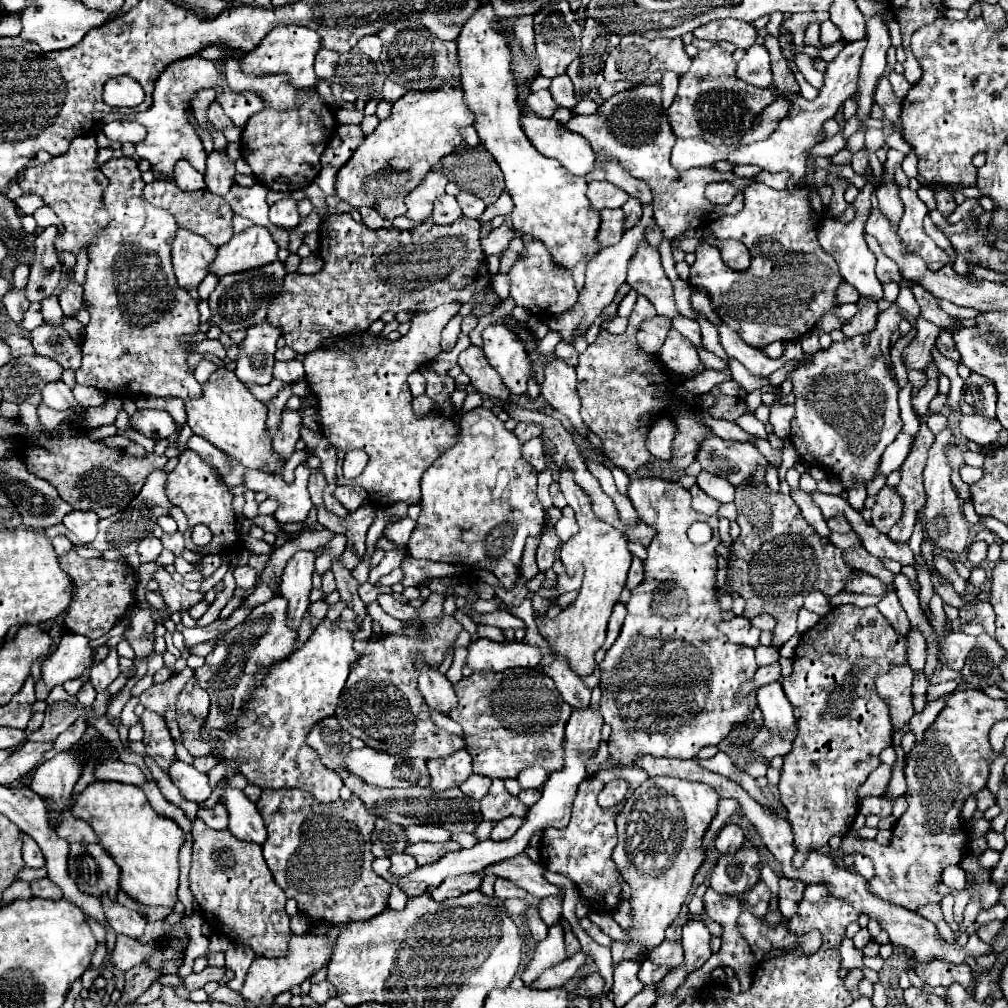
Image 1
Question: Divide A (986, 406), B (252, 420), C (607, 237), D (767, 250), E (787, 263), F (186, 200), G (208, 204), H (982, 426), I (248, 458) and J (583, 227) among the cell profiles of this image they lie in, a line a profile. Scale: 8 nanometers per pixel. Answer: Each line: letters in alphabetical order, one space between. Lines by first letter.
A
B I
C
D E
F G
H
J

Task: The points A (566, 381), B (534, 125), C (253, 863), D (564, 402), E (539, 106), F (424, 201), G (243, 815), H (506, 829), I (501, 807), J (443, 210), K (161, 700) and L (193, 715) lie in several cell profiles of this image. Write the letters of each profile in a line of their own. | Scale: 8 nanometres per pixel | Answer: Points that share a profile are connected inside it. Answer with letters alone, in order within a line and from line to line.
A D
B
C
E
F
G
H
I
J
K
L

